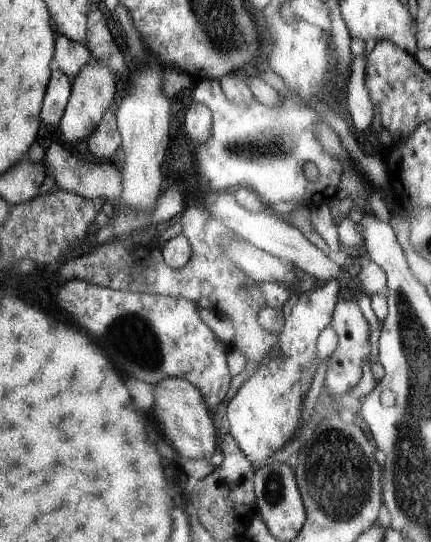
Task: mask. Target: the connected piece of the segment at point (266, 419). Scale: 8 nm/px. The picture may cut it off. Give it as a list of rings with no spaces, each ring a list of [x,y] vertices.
[[[333,277],[331,281],[321,283],[313,291],[291,295],[281,309],[285,325],[277,343],[281,351],[279,357],[267,357],[227,403],[223,423],[227,425],[229,437],[235,441],[237,449],[249,463],[273,455],[277,449],[291,441],[291,433],[295,431],[295,427],[303,425],[299,417],[299,405],[303,393],[311,387],[315,375],[315,369],[311,367],[315,357],[315,341],[321,329],[331,325],[335,295],[339,291],[339,279]]]

